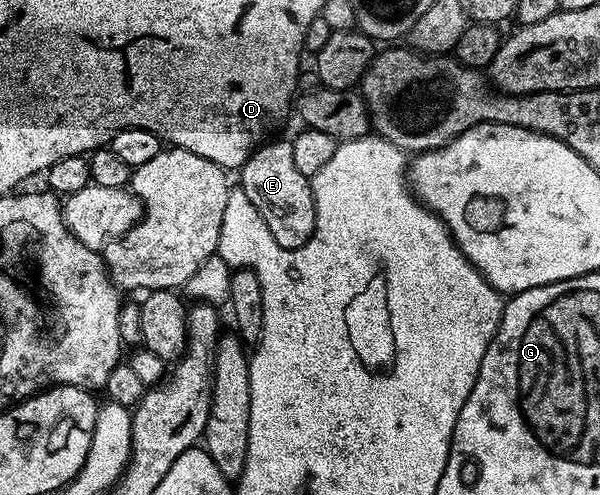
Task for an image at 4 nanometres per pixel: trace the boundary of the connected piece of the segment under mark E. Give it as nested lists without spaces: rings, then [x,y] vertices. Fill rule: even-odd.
[[[266,140],[253,150],[252,155],[239,170],[239,188],[251,199],[251,203],[263,215],[263,223],[267,223],[267,231],[275,235],[275,243],[279,247],[298,249],[311,239],[317,222],[315,211],[315,195],[313,182],[303,175],[303,171],[295,171],[295,158],[292,155],[292,140]]]

